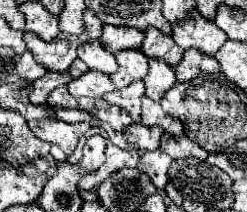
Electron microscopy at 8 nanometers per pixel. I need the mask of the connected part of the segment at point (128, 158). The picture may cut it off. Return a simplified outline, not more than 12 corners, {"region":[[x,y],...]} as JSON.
{"region":[[108,143],[106,163],[88,175],[88,183],[102,183],[110,173],[136,167],[140,155]]}

